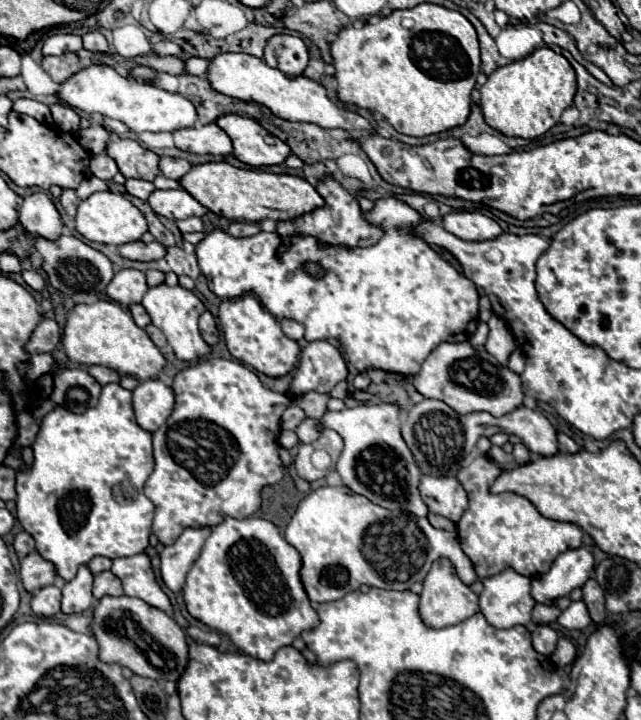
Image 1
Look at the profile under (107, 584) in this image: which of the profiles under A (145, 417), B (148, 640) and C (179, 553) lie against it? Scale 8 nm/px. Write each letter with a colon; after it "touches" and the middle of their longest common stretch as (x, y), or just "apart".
A: apart
B: touches (110, 595)
C: apart

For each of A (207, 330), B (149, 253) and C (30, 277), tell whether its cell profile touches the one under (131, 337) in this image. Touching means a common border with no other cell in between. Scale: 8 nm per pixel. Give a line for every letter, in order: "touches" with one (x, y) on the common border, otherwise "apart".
A: apart
B: apart
C: apart

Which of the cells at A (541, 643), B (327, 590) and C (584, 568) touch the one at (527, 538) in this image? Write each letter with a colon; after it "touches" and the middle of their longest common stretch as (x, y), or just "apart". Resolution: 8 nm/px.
A: apart
B: touches (466, 555)
C: touches (555, 558)

